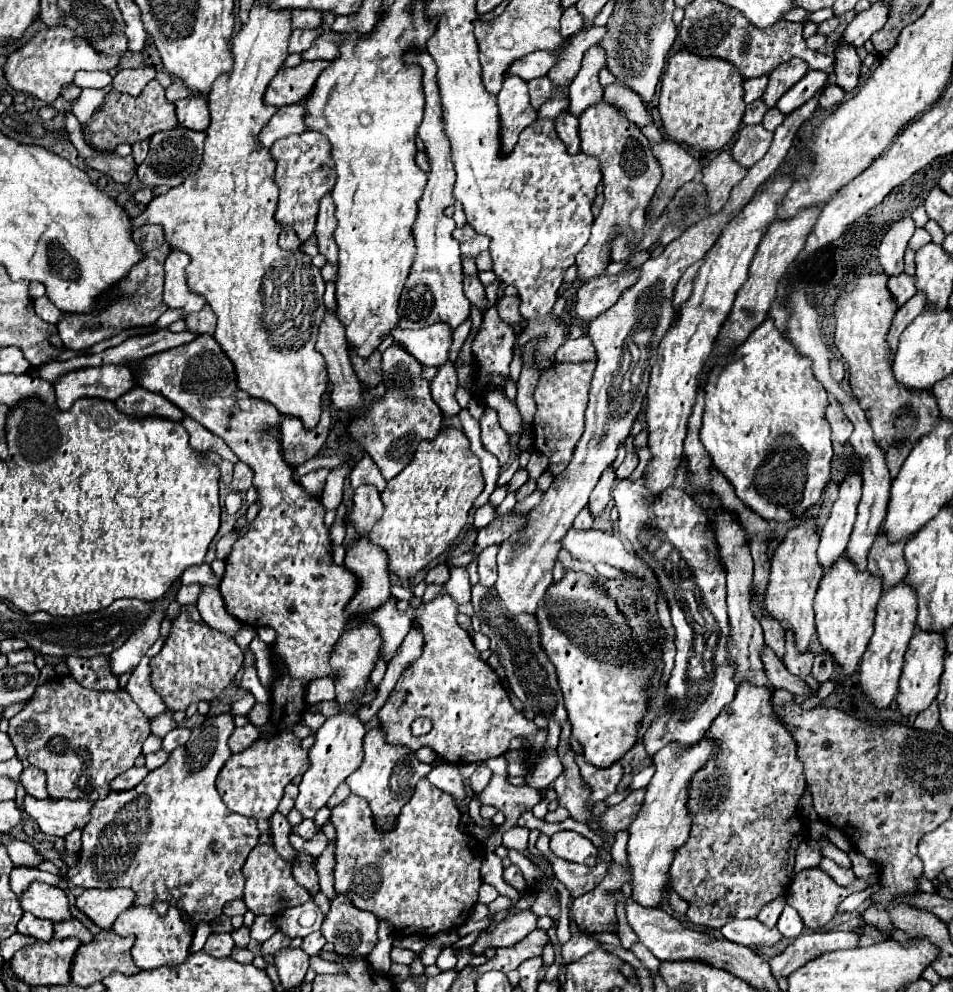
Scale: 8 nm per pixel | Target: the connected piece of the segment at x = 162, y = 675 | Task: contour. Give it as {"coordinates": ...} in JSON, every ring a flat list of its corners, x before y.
{"coordinates":[[183,605,183,611,173,619,163,649,151,659,151,683,167,709,185,711,191,703,213,701,233,681,241,665,243,653,235,641,203,623,195,605]]}

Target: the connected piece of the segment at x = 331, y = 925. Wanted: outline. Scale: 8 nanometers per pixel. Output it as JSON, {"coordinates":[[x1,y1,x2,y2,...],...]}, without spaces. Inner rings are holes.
{"coordinates":[[337,895,323,921,321,933,335,945,335,953,367,957,377,945,377,917,367,911,355,911,345,895]]}

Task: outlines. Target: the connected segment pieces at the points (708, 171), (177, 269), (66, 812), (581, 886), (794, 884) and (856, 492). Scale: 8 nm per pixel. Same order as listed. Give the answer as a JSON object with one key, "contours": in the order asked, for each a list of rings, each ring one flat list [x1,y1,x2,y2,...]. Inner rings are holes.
{"contours":[[[729,151,719,153,707,167,701,171,701,183,707,187,707,209,711,213,721,211,725,201,729,199,729,191,745,177,747,169,731,159]],[[171,247,171,253,165,259,165,291,163,301,169,309,181,309,183,319,191,311,199,311,205,307,205,299,201,295,195,295,187,287,187,275,185,267,189,265,191,257,175,247]],[[25,797,23,809,27,815,41,827,47,835,59,835,65,837,73,829,83,829,91,819,91,807,93,803,87,799,77,801,51,801,51,799,33,799]],[[542,834,535,846,553,863,555,877,567,887,567,891,573,899,593,891,595,883,599,883,599,879,603,879,607,875,607,863,597,863,595,867,583,867,583,865,577,865,577,863,569,863,569,861,565,861,565,859,556,857,551,853,549,842,550,838]],[[815,867,815,869,805,869,805,871,801,871,801,873,797,873,797,875,793,877,793,881,791,881,789,889,787,889,785,899,787,899,787,905,791,905,793,909,797,909,797,913,801,915,805,927,815,931,815,929,825,927,825,925,835,917,837,905,839,905,843,899,854,892,864,890,866,887,866,881,861,878,856,878,852,884,846,887,839,886,825,871,821,871,821,869]],[[851,473,841,483,839,497,833,503,831,515,829,515,825,527,821,529,821,535,819,535,821,543,817,549,817,559,819,559,819,565,823,569,823,575,845,553,845,547,847,547,849,535,851,535,851,527,853,527,855,515,857,515,859,495,861,495,861,475]]]}

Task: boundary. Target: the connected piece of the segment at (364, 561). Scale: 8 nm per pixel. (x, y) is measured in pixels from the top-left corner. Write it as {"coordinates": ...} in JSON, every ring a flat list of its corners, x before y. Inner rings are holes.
{"coordinates":[[367,537,357,539,357,543,347,551,345,567,359,579,359,593,351,599,347,611,351,615,365,615,391,597,389,565,383,549,371,545]]}

